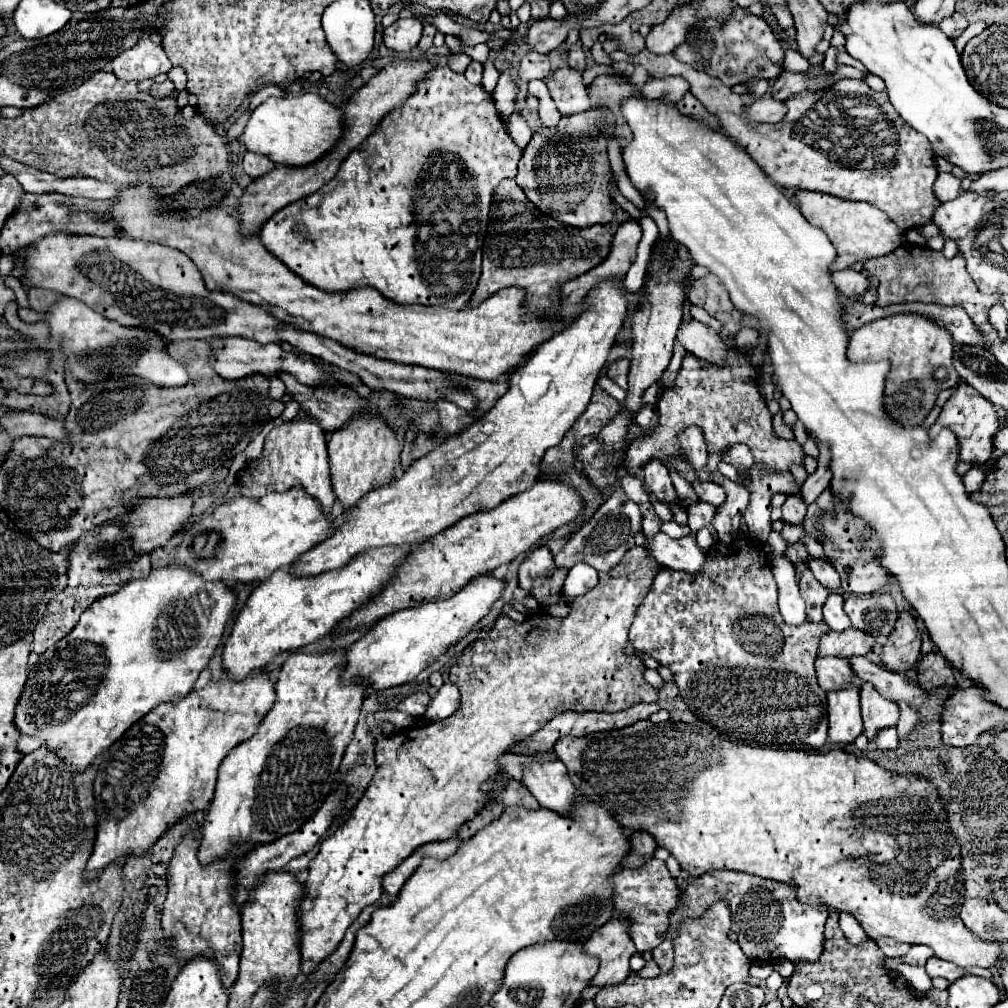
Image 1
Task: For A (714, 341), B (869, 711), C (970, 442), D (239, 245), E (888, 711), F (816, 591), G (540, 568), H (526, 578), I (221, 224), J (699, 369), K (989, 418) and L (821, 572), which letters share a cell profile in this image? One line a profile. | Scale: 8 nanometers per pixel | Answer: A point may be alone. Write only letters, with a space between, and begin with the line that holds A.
A
B E
C K
D I
F
G H
J
L

